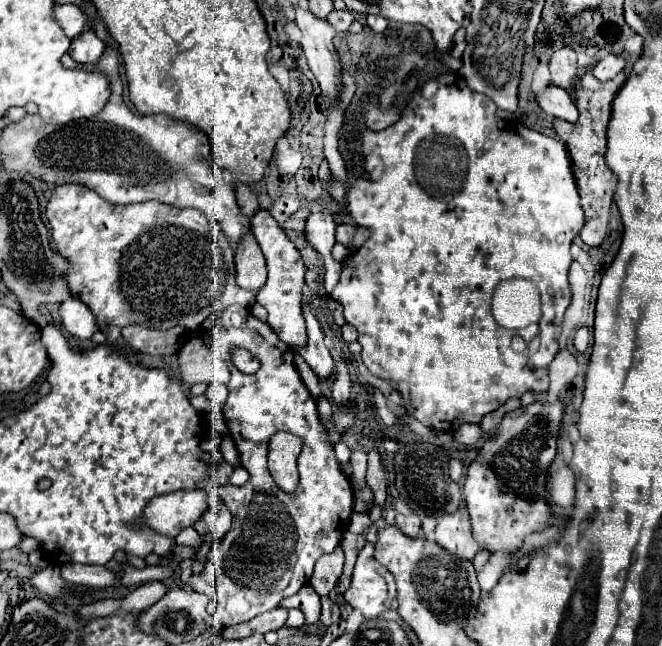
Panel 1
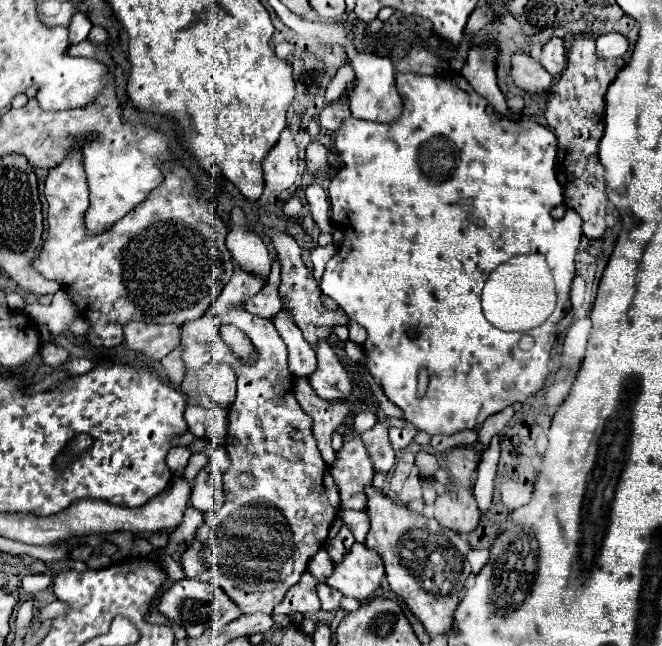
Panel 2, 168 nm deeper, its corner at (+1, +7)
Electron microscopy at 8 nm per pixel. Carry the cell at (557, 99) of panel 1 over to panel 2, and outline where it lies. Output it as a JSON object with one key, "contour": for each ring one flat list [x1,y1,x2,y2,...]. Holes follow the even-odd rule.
{"contour":[[516,52,512,56,512,80,518,88,530,94,550,92,554,84,554,76,550,76,536,60,522,52]]}

